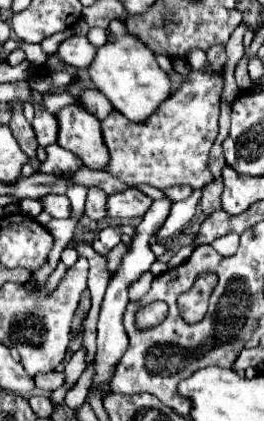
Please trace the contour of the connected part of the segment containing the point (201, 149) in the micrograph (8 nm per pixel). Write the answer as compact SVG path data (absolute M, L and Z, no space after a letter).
M223 45L207 51L207 65L203 71L191 69L181 87L161 103L159 111L143 125L131 123L119 111L111 111L103 121L103 137L111 153L109 173L129 185L153 185L165 189L171 185L189 185L203 189L213 181L207 167L209 149L217 137L219 99L223 91L223 73L227 65L227 51Z

